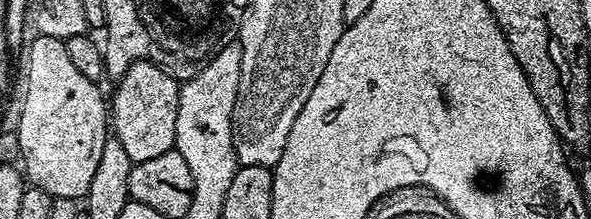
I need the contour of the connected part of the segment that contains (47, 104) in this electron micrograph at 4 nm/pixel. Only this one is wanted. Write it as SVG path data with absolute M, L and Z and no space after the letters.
M34 36L28 42L25 61L29 66L25 73L29 82L25 85L25 102L21 105L21 118L17 121L17 147L20 160L25 160L24 176L28 184L35 189L47 191L52 197L84 198L91 187L95 167L103 156L103 147L107 140L107 101L101 98L98 82L87 79L71 64L67 56L64 40L59 38Z

